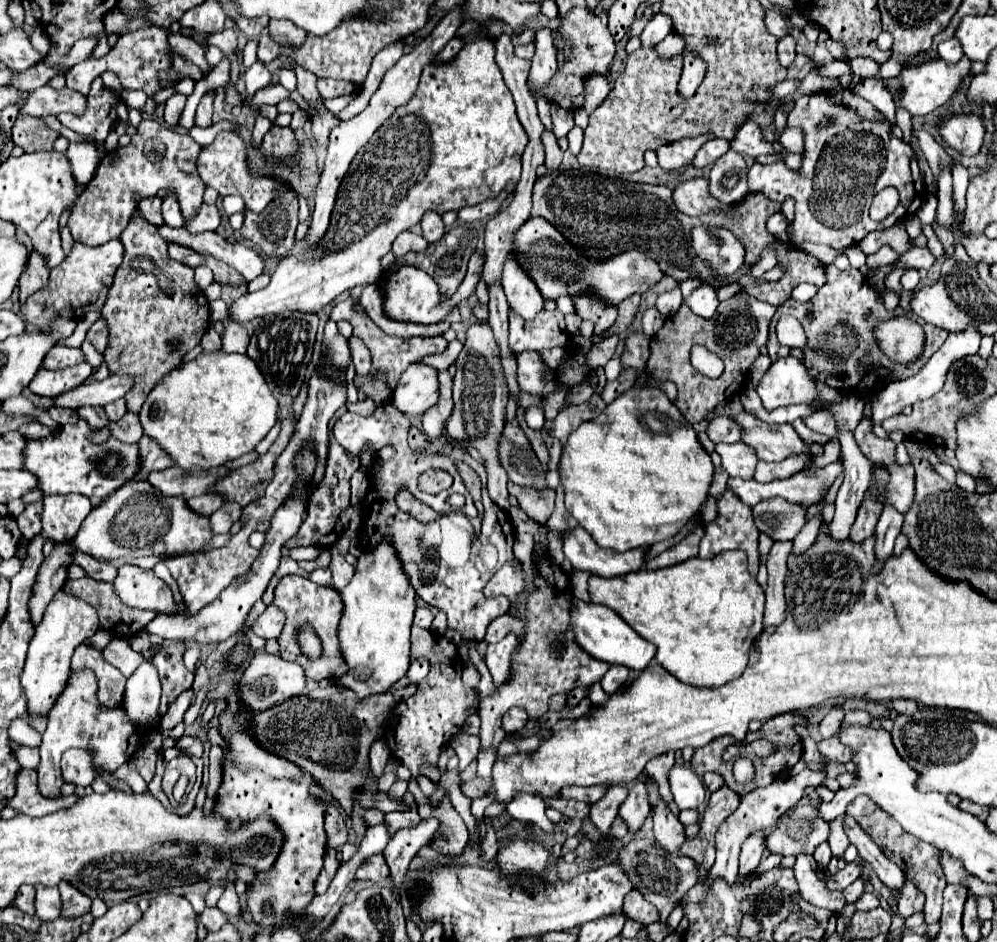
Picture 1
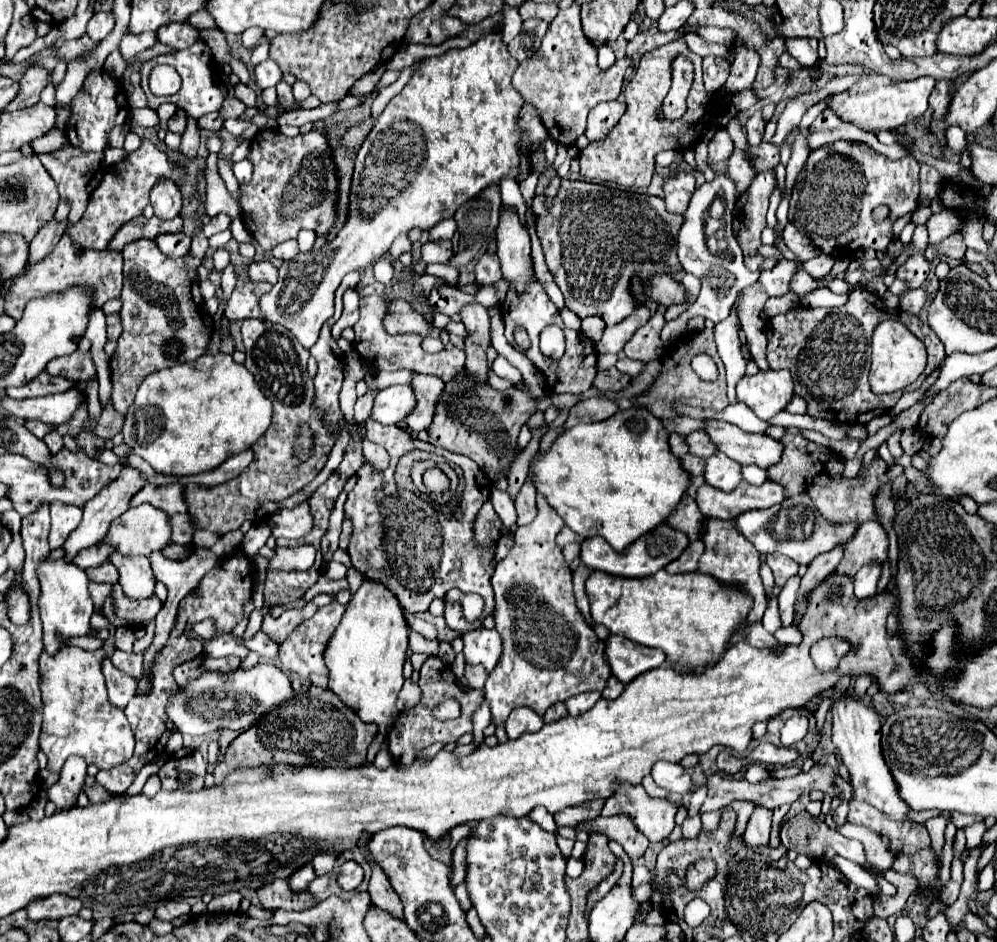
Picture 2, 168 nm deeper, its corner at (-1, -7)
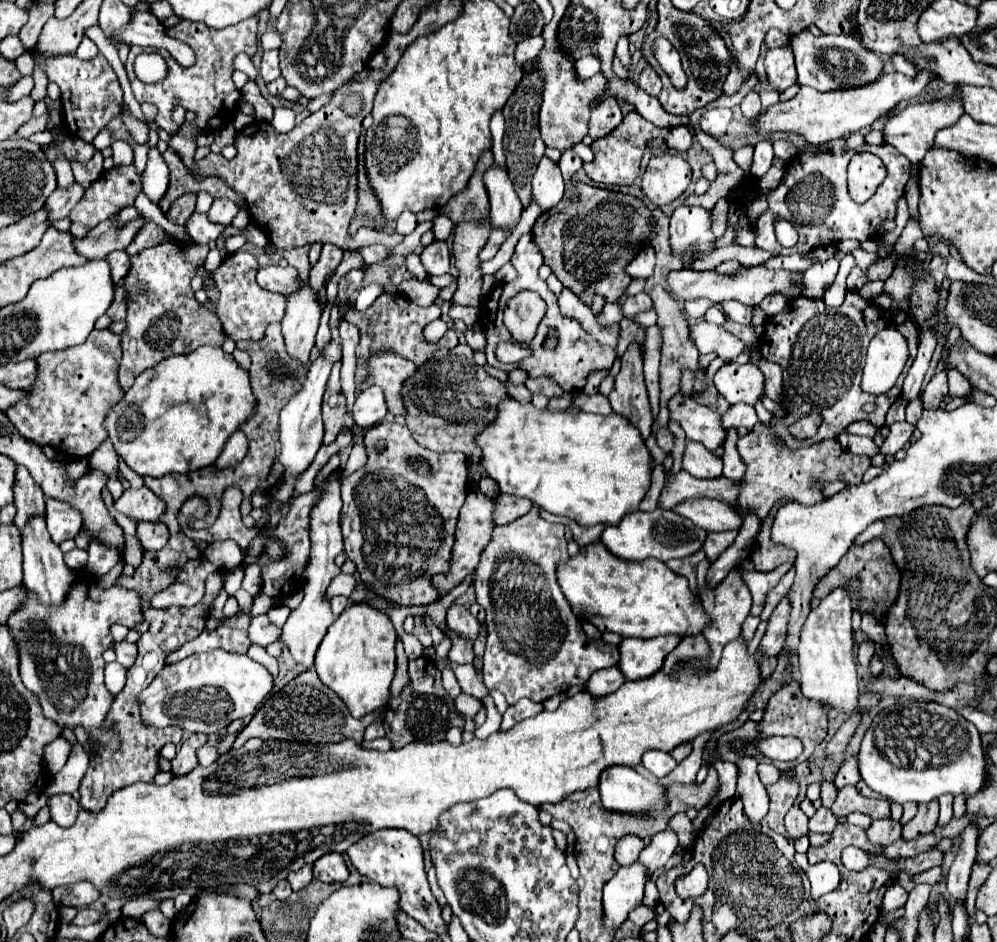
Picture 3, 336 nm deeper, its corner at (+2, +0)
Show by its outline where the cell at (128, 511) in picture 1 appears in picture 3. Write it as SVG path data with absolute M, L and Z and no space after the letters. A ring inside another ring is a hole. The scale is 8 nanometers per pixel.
M75 547L73 551L65 553L65 565L67 565L69 569L79 571L79 569L85 567L85 561L87 561L87 553L85 553L83 549L77 549L77 547Z

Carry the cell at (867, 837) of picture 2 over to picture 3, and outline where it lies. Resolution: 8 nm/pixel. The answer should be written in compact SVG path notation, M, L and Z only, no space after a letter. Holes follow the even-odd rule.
M877 819L871 823L871 827L867 829L867 837L871 839L871 843L875 845L891 845L901 837L901 823L889 819Z

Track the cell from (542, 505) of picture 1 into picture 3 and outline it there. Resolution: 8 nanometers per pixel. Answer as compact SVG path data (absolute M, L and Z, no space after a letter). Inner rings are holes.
M499 495L493 499L495 509L493 509L493 525L507 525L515 521L517 517L525 515L531 511L533 503L523 497L511 497L511 495Z

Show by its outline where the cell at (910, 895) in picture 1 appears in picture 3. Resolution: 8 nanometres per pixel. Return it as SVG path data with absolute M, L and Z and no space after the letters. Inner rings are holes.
M937 799L919 805L917 815L907 825L903 825L903 839L913 839L915 835L923 835L923 833L933 831L937 825L937 817L939 817Z

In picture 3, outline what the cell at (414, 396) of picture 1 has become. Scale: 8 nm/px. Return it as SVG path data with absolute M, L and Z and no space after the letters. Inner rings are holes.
M369 387L367 391L357 393L351 415L353 415L355 425L361 427L361 429L369 429L375 423L383 421L385 415L387 415L383 391L379 387Z

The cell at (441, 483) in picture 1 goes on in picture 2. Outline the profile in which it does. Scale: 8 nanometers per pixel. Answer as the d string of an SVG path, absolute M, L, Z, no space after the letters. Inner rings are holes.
M432 468L432 470L426 472L426 488L432 494L442 494L442 492L446 492L450 488L450 480L442 470Z

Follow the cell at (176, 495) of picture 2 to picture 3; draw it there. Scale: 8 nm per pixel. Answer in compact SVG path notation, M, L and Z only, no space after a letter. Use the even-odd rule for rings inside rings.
M141 487L141 489L123 491L123 495L115 501L115 509L127 515L131 521L141 523L141 521L159 519L163 503L159 503L159 499L155 499L155 495L151 495L147 487Z

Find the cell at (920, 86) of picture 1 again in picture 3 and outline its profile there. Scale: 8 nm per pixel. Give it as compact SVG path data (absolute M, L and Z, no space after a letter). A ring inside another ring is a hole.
M924 70L915 79L909 79L901 73L893 73L893 75L883 73L879 81L867 87L857 87L857 89L847 89L847 91L821 93L811 87L801 87L801 91L793 99L785 103L779 101L771 105L769 109L765 109L765 113L757 117L755 133L761 133L761 135L775 133L775 131L795 133L795 135L801 135L811 145L833 141L833 139L839 139L843 133L853 133L853 131L861 131L869 127L875 119L879 119L883 113L887 113L897 103L909 101L915 95L919 95L923 87L935 78L933 73Z

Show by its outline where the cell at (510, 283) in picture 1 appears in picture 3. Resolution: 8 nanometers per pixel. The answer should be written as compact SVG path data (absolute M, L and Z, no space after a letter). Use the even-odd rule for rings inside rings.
M491 165L483 175L489 203L491 203L491 227L509 227L513 229L521 217L521 201L515 193L511 179L507 177L507 169L499 165Z

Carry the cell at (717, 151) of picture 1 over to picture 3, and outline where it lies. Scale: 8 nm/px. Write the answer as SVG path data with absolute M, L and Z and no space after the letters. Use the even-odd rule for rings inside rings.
M709 109L701 115L701 129L711 137L721 137L731 121L731 109Z

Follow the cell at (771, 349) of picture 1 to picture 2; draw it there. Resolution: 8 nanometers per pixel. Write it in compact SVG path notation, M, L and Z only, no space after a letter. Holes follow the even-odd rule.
M858 288L850 294L848 302L840 308L794 308L778 318L770 318L766 322L766 360L772 370L786 368L794 378L794 392L808 400L808 414L814 418L826 418L844 424L868 424L872 418L886 414L904 392L896 394L874 394L868 382L870 372L870 340L874 326L886 318L900 316L902 310L886 310L880 296L868 292L866 288Z

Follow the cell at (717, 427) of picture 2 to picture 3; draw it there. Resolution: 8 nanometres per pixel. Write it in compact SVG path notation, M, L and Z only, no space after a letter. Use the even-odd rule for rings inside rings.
M675 393L669 403L669 421L677 421L689 441L703 443L709 451L721 445L727 437L725 429L719 425L719 413L695 403L689 395Z

